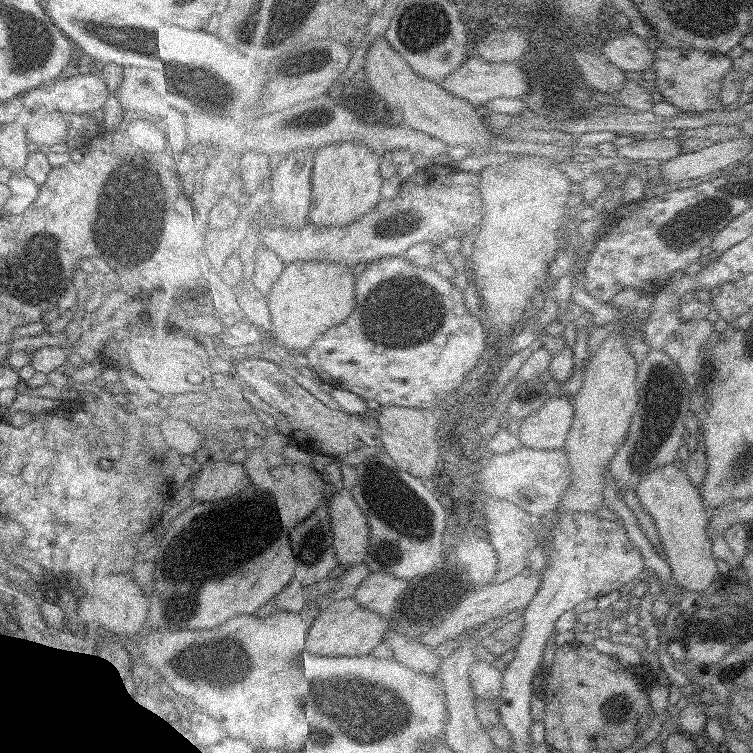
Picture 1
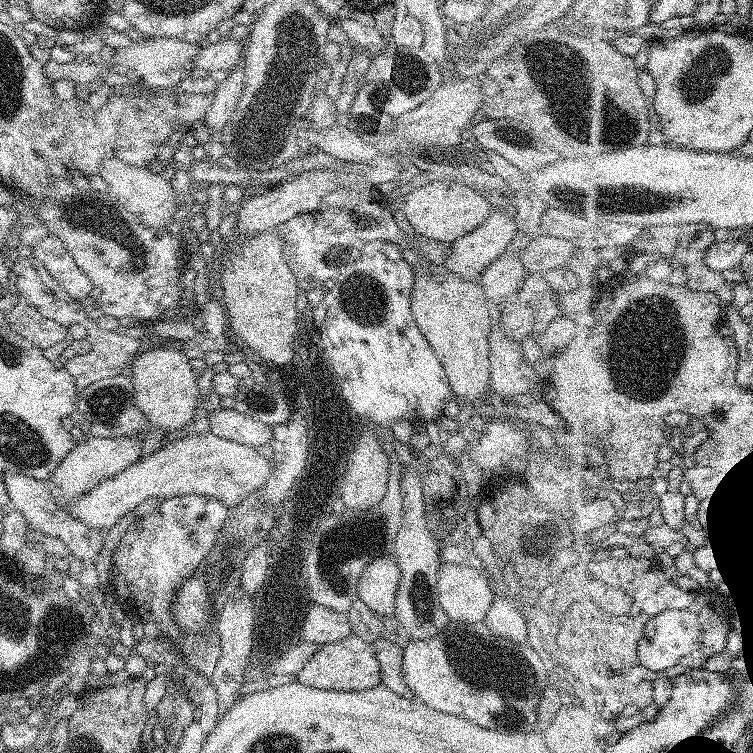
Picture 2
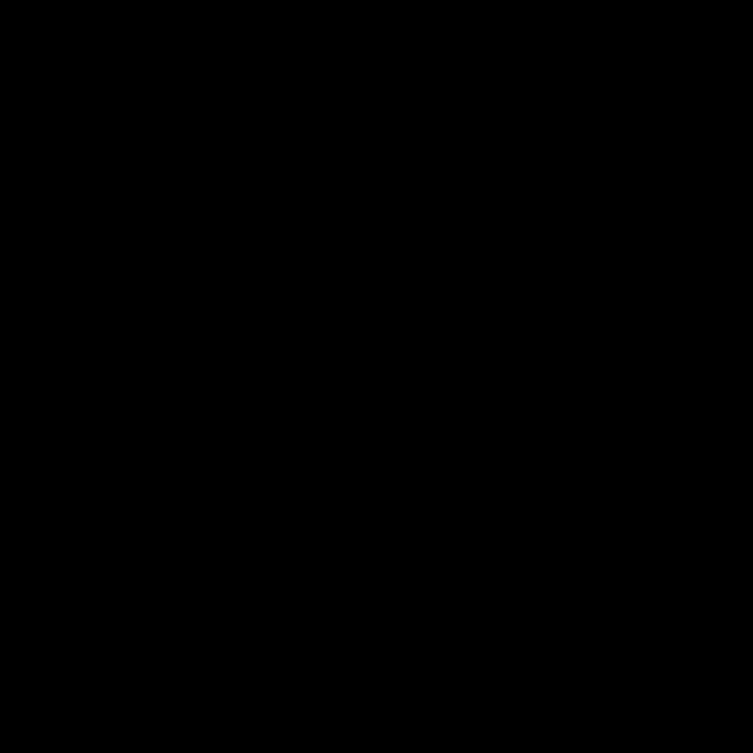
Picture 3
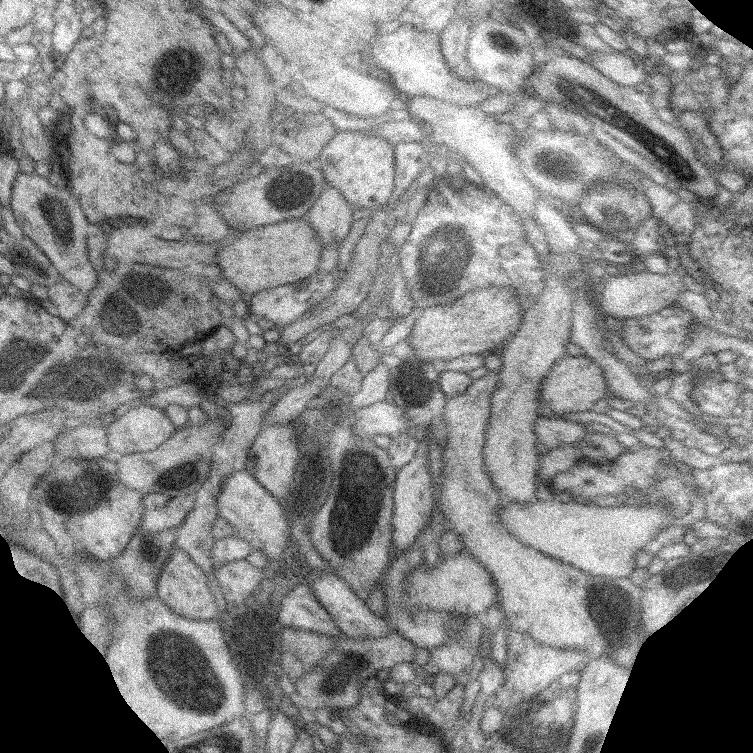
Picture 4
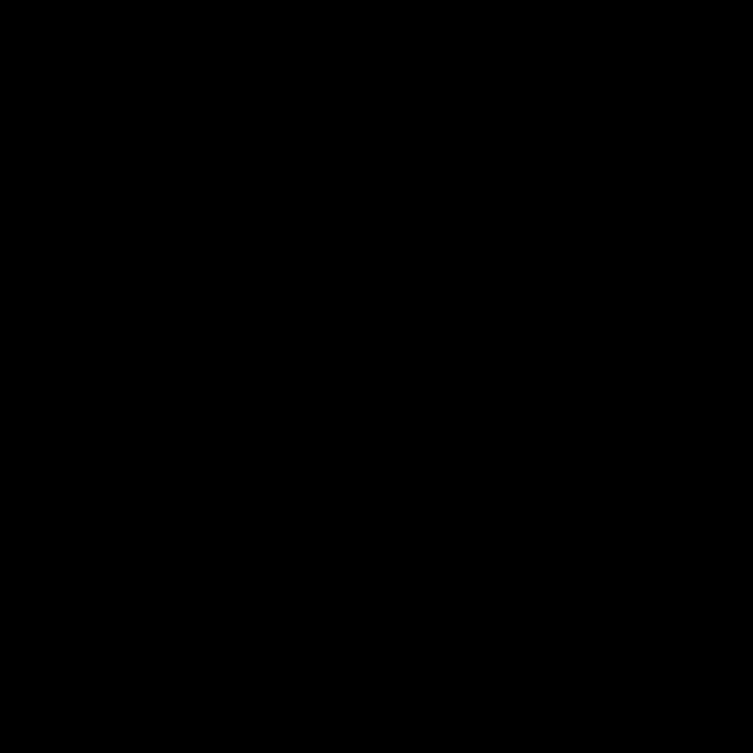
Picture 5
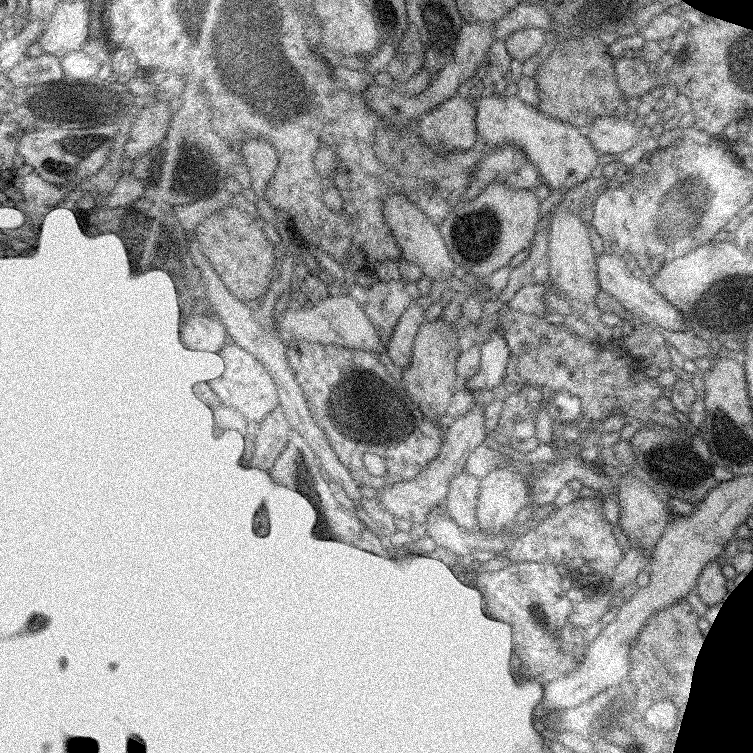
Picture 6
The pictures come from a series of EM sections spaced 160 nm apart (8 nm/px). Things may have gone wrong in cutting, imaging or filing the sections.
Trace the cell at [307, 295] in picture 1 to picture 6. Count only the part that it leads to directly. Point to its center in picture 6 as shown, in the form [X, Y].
[236, 246]

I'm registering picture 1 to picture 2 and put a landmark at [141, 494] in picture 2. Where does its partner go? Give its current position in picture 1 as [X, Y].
[609, 508]

